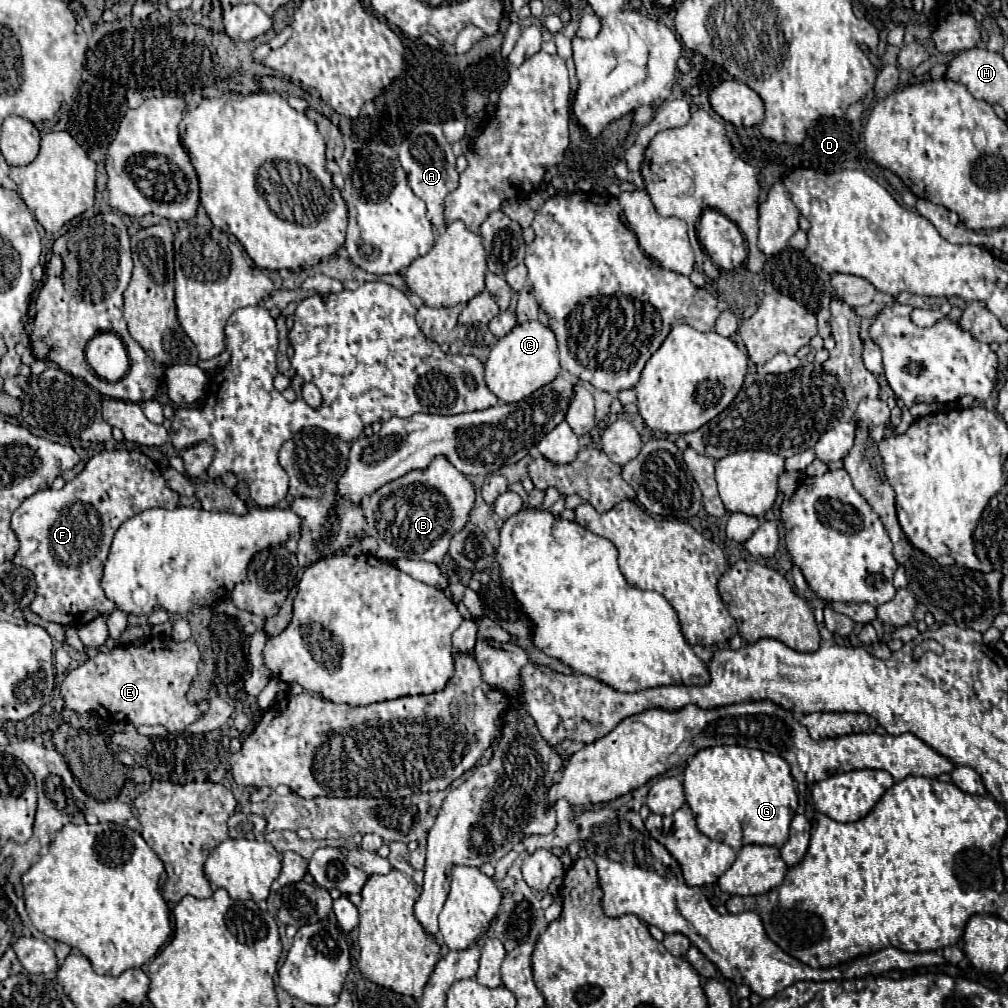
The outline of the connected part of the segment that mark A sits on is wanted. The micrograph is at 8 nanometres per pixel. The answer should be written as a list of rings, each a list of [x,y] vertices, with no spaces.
[[[417,124],[411,134],[401,142],[399,160],[403,170],[407,172],[413,194],[427,204],[427,218],[435,228],[443,228],[443,198],[457,188],[459,174],[455,170],[455,156],[451,152],[451,144],[445,140],[441,124]]]

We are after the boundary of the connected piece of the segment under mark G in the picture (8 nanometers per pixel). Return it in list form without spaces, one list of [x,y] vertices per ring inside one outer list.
[[[715,746],[699,750],[685,768],[685,798],[699,830],[711,840],[739,850],[745,844],[781,848],[797,810],[797,788],[789,764],[775,754],[745,746]]]

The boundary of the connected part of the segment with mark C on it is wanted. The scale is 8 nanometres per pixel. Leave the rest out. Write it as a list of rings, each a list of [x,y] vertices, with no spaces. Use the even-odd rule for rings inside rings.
[[[525,322],[517,324],[491,348],[485,362],[485,384],[499,398],[499,402],[519,402],[555,380],[559,370],[557,340],[551,328],[545,328],[539,322]]]

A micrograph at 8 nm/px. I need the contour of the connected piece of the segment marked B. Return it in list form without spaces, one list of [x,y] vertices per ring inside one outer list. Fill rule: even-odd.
[[[437,456],[425,470],[411,470],[409,474],[381,486],[373,496],[363,500],[363,510],[367,518],[367,532],[379,542],[377,556],[383,560],[425,560],[433,564],[441,564],[447,554],[449,542],[455,532],[461,532],[469,522],[469,514],[475,508],[475,488],[471,480],[461,474],[445,456]]]

